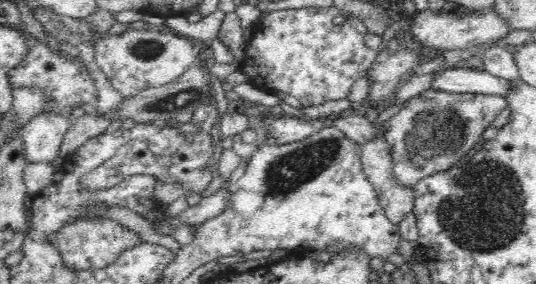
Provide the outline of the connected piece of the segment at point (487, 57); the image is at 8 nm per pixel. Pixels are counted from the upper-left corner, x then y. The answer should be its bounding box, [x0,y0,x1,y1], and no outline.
[476,45,520,81]

